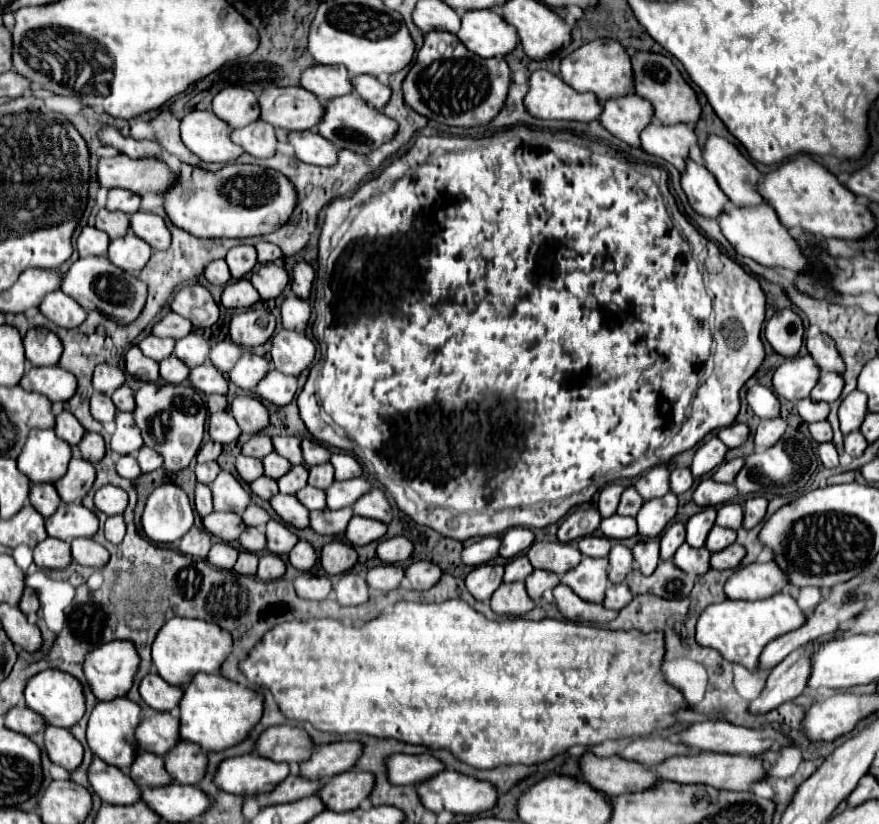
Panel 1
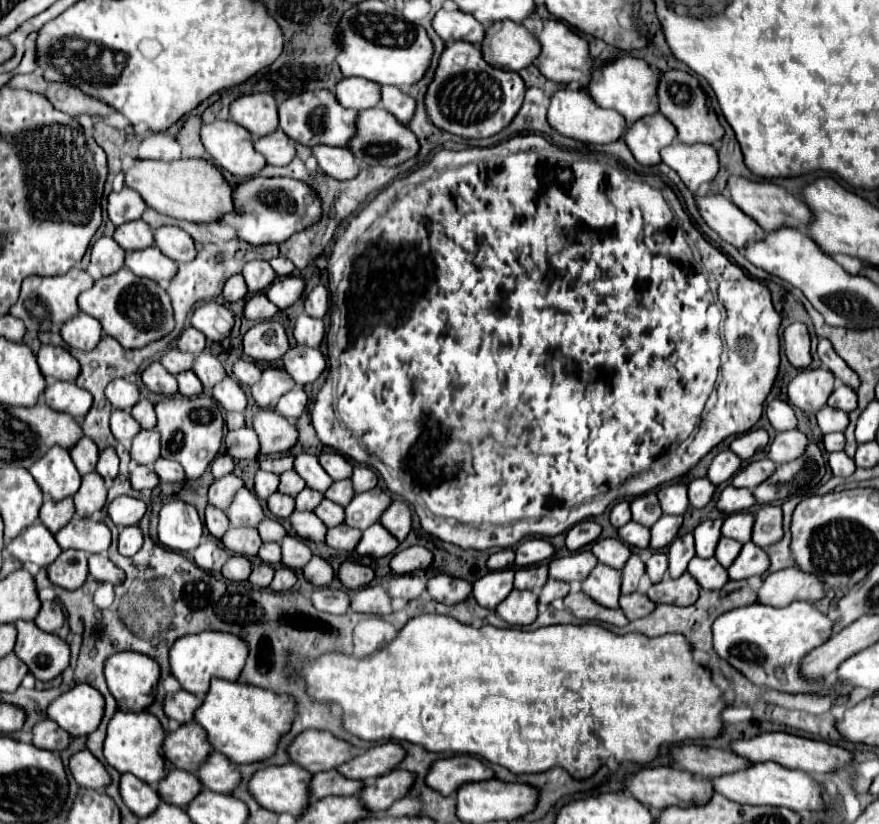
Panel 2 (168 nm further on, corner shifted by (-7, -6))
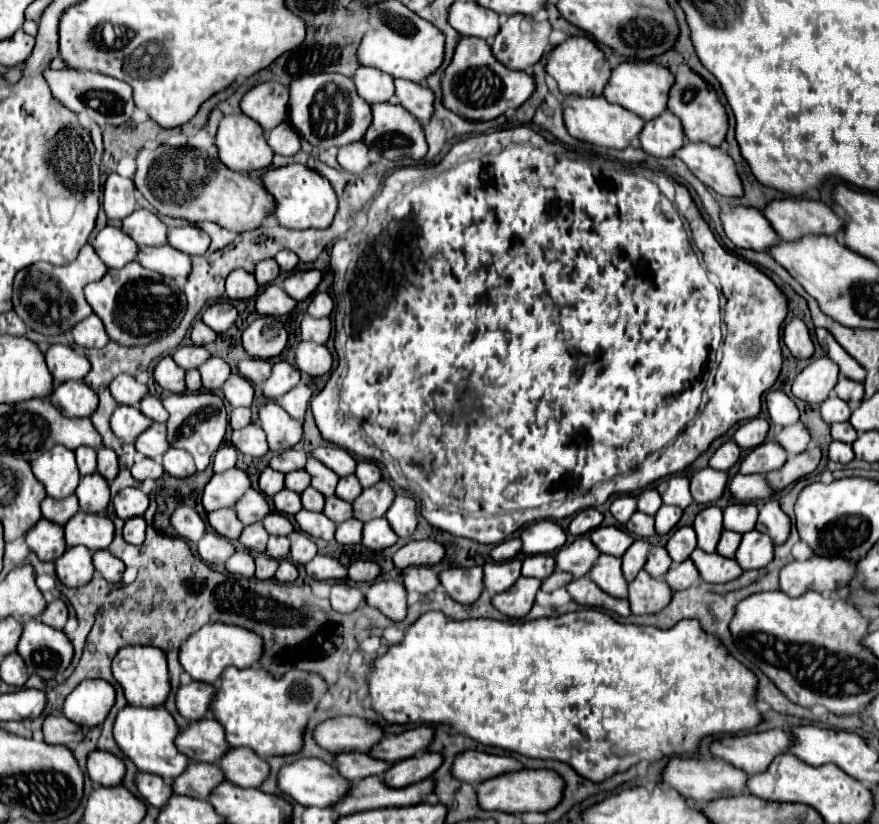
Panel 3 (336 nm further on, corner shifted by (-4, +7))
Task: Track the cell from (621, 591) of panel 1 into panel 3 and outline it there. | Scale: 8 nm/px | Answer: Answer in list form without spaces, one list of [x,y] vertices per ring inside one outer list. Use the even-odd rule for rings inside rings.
[[[644,570],[628,586],[628,600],[632,614],[654,614],[672,600],[672,590],[666,582],[650,578]]]

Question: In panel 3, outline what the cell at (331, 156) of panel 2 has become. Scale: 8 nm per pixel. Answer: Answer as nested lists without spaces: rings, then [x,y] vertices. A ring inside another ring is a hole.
[[[352,142],[344,148],[340,148],[338,152],[338,162],[346,172],[352,174],[360,174],[370,166],[370,158],[368,158],[368,148],[362,142]]]

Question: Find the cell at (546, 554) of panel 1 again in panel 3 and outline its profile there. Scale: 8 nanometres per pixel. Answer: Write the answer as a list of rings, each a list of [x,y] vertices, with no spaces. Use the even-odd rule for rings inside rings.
[[[576,538],[572,544],[558,550],[556,568],[570,572],[574,578],[580,578],[590,572],[598,556],[598,548],[594,548],[594,544],[590,544],[588,538]]]

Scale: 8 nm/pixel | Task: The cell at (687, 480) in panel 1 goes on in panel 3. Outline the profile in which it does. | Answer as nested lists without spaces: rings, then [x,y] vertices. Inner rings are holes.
[[[704,468],[692,476],[690,490],[698,504],[708,504],[708,502],[716,502],[724,494],[726,484],[728,484],[726,472],[720,472],[714,468]]]

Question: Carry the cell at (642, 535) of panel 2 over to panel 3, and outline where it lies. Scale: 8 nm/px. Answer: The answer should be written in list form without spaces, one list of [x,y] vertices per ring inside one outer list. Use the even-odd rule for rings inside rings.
[[[634,512],[634,516],[630,518],[630,522],[626,524],[626,530],[632,532],[638,538],[650,538],[654,536],[654,518],[646,516],[642,512]]]

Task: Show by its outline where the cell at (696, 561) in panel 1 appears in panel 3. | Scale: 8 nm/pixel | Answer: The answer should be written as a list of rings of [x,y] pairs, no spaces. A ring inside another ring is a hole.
[[[702,550],[692,552],[692,562],[696,564],[700,576],[704,582],[714,582],[714,584],[724,584],[730,580],[736,580],[742,576],[742,568],[734,558],[724,558],[720,554],[708,554]]]

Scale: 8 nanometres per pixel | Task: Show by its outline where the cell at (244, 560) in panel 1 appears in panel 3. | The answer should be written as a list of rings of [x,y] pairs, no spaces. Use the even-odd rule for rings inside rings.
[[[266,554],[256,556],[256,578],[270,580],[270,578],[274,578],[276,570],[278,570],[278,560],[274,560],[274,558],[266,556]]]

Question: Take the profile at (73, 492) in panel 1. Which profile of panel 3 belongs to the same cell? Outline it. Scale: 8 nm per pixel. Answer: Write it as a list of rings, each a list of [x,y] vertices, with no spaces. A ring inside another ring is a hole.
[[[98,474],[84,476],[84,478],[80,478],[80,484],[76,488],[76,496],[80,500],[82,512],[98,514],[108,508],[110,488],[108,488],[108,482]]]

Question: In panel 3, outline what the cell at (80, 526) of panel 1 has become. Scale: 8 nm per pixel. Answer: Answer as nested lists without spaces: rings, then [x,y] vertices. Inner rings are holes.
[[[78,512],[64,526],[68,546],[86,546],[88,550],[106,550],[114,540],[114,524],[106,514]]]

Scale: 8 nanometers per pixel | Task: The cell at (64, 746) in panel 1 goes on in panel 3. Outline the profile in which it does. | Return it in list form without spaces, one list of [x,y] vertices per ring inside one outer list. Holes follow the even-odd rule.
[[[94,750],[88,756],[88,776],[92,782],[100,786],[118,786],[124,774],[126,774],[126,764],[122,758],[102,750]]]

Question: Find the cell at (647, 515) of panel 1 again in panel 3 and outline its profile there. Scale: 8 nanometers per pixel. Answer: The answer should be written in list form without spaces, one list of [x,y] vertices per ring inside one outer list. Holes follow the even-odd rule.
[[[662,506],[658,512],[656,512],[656,532],[658,534],[668,534],[680,520],[682,516],[682,510],[676,508],[676,506]]]

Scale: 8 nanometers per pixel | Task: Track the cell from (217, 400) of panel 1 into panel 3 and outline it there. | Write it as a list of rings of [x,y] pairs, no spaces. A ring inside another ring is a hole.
[[[234,408],[230,414],[230,426],[232,428],[244,428],[246,424],[250,424],[250,420],[252,420],[250,408]]]

